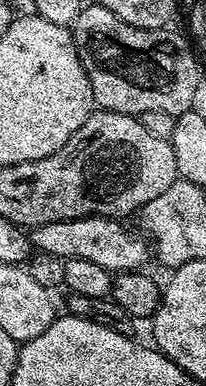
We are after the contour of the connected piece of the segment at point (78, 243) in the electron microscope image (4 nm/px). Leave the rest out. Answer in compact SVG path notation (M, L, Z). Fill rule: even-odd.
M90 215L84 219L46 223L34 228L29 238L36 252L44 251L53 257L61 257L64 261L93 261L96 265L101 265L101 269L112 273L137 271L144 266L142 263L146 261L147 255L149 259L149 243L138 230L130 231L127 225L117 219L106 219L103 215Z

